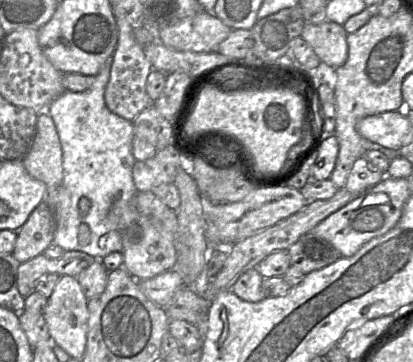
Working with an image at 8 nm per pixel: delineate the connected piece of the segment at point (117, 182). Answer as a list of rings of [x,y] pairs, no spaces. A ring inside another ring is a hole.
[[[113,55],[106,60],[99,73],[94,76],[89,88],[79,93],[64,91],[44,111],[45,114],[52,118],[55,124],[62,149],[63,181],[60,186],[54,216],[56,230],[52,243],[58,245],[64,251],[83,252],[98,260],[102,260],[105,256],[115,251],[122,253],[122,239],[118,232],[118,217],[112,212],[112,205],[116,199],[132,201],[138,192],[132,175],[132,169],[136,162],[132,154],[133,122],[127,121],[111,112],[105,104],[104,94],[110,78],[112,63]],[[81,198],[87,198],[90,201],[90,209],[84,215],[79,213],[78,204]],[[81,224],[88,225],[90,229],[90,241],[86,245],[81,245],[78,241],[78,228]],[[101,236],[106,236],[104,246],[99,246],[99,238]]]

